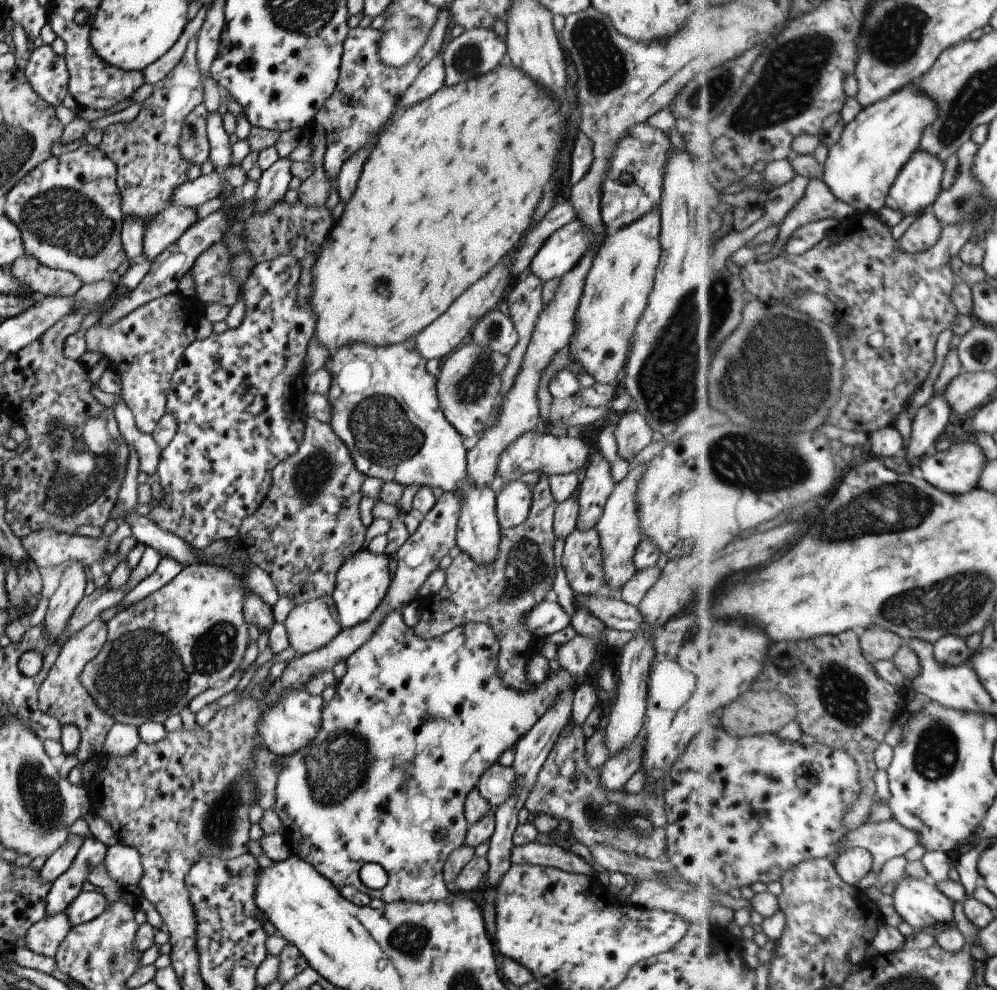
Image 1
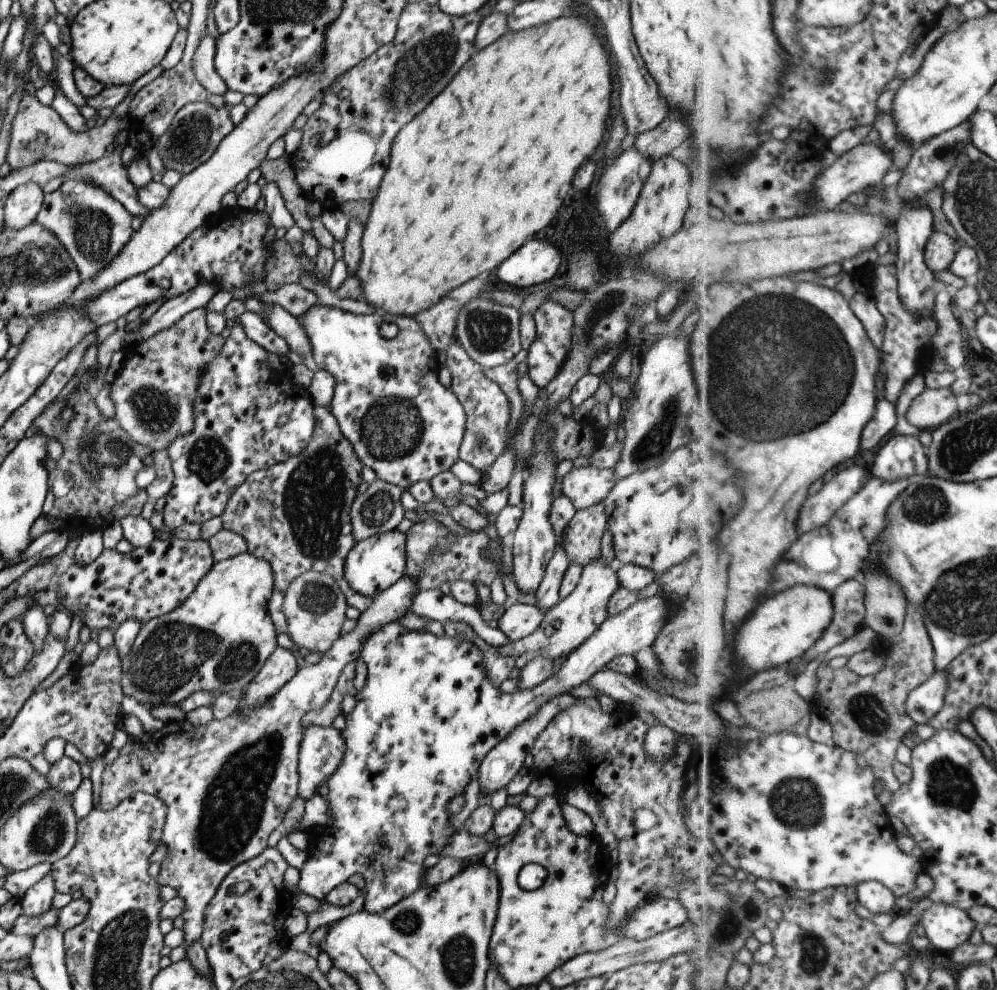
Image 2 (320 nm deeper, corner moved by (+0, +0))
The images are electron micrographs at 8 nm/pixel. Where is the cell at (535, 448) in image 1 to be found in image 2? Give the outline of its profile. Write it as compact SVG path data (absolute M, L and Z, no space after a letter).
M590 465L571 469L562 479L562 494L565 495L573 505L576 511L582 511L589 508L599 501L602 501L611 487L615 484L614 476L611 469L596 469Z

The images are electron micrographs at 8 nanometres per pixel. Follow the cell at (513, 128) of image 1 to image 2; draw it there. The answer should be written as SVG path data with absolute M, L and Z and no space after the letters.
M580 13L579 16L561 15L555 20L525 30L507 31L489 46L475 51L462 64L451 82L419 114L399 129L391 143L389 166L381 180L377 196L371 204L369 218L363 224L360 261L353 273L353 276L361 281L363 300L384 310L385 317L389 314L412 317L417 311L425 310L430 304L437 302L451 288L483 272L495 270L527 238L535 236L555 218L571 186L575 170L587 160L587 156L599 146L603 138L605 118L609 112L609 96L611 96L611 76L607 52L601 46L595 28Z

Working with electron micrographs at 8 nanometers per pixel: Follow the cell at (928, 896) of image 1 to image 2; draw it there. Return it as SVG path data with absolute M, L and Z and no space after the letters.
M946 904L929 907L923 913L921 924L934 949L941 954L963 946L977 929L968 911Z

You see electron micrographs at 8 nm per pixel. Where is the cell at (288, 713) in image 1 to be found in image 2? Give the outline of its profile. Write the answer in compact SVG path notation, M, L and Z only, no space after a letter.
M308 727L302 730L296 768L297 796L305 802L315 795L341 764L343 755L344 740L335 728Z

